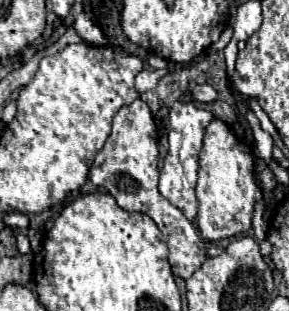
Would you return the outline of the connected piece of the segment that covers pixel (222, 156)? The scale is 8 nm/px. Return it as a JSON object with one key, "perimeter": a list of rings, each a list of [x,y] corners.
{"perimeter":[[[214,119],[204,135],[196,197],[200,201],[198,231],[206,241],[220,241],[224,237],[246,233],[252,225],[254,203],[262,197],[254,179],[254,155],[250,147],[220,119]]]}

